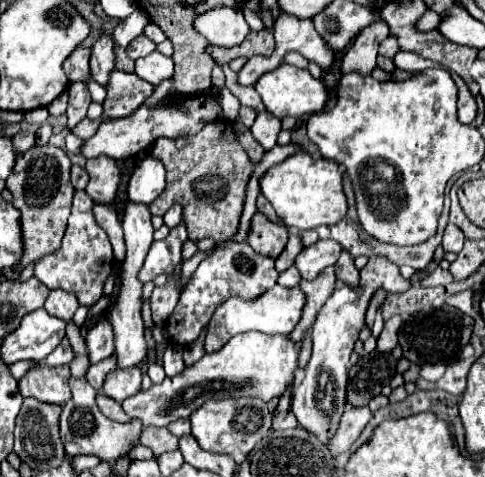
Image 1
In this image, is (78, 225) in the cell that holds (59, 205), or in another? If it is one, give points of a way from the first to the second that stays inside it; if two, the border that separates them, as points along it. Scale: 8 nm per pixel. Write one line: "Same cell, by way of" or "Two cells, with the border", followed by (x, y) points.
Two cells, with the border (36, 261), (44, 258), (47, 254), (56, 252), (60, 248), (67, 229), (73, 196), (76, 191)

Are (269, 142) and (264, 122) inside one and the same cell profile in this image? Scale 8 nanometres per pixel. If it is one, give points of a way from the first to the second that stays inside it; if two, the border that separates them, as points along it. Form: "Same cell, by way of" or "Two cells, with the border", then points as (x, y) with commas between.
Same cell, by way of (272, 138)

